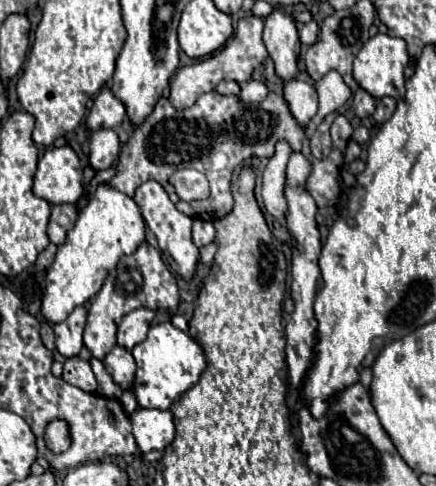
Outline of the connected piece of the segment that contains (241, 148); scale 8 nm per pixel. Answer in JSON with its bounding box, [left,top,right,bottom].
[108,91,304,221]

